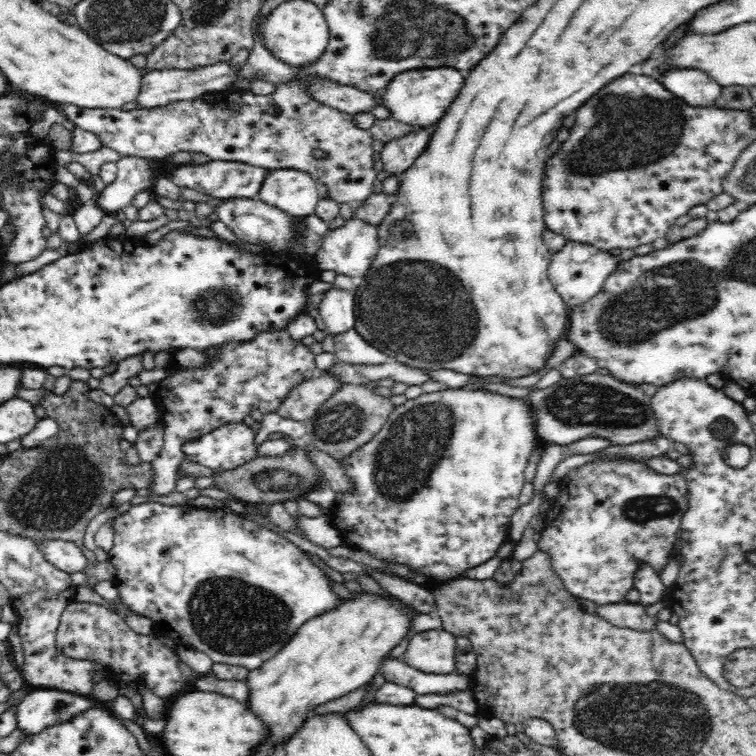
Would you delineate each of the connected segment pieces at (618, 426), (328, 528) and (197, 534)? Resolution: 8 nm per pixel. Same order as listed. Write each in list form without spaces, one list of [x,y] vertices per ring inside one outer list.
[[[592,373],[586,376],[570,378],[570,380],[565,380],[564,378],[562,378],[559,382],[556,382],[556,384],[553,384],[548,388],[533,392],[524,399],[527,399],[527,402],[529,402],[529,405],[531,406],[531,408],[533,408],[533,411],[535,412],[535,419],[537,422],[537,434],[540,436],[542,441],[546,442],[547,444],[556,443],[564,446],[564,444],[572,444],[572,442],[576,442],[576,440],[582,440],[582,438],[604,438],[608,440],[610,444],[629,445],[637,442],[651,441],[654,440],[656,437],[662,435],[659,431],[659,428],[657,427],[657,420],[651,407],[651,398],[642,393],[642,389],[640,389],[639,386],[621,382],[620,380],[613,378],[611,375],[600,376],[600,374]]]
[[[326,515],[318,518],[302,516],[296,521],[299,528],[301,528],[301,532],[305,534],[305,538],[310,542],[314,542],[316,546],[322,546],[325,549],[340,545],[346,546],[341,533]]]
[[[149,502],[132,505],[127,512],[117,516],[112,521],[112,533],[114,533],[113,545],[108,552],[108,560],[115,568],[113,581],[118,590],[118,602],[128,606],[130,611],[153,621],[158,631],[167,634],[176,645],[183,644],[196,648],[208,654],[208,657],[215,663],[236,665],[247,668],[249,671],[260,668],[264,662],[272,659],[287,644],[302,624],[305,624],[310,618],[333,610],[341,602],[341,599],[330,590],[331,580],[308,559],[303,550],[256,520],[248,519],[246,514],[228,512],[225,508],[202,509],[189,504],[168,507],[161,503]]]

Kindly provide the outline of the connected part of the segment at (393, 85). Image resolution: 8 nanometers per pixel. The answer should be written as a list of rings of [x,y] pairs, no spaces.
[[[427,68],[407,70],[396,75],[387,85],[381,104],[390,111],[388,119],[396,120],[414,127],[428,128],[436,125],[444,118],[448,106],[452,106],[454,98],[460,94],[464,86],[464,76],[452,68]]]

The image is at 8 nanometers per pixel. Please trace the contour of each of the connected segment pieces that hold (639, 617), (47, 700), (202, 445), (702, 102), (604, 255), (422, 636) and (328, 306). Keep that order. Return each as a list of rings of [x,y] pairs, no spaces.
[[[609,603],[598,605],[595,613],[617,627],[634,630],[652,630],[652,628],[655,628],[656,618],[646,616],[644,607],[644,605],[639,603]]]
[[[35,688],[15,706],[17,729],[25,736],[35,735],[52,726],[62,726],[64,722],[72,721],[92,706],[90,697],[56,689]]]
[[[230,423],[185,442],[183,451],[186,458],[196,464],[229,471],[258,456],[254,435],[245,423]]]
[[[670,70],[658,80],[676,97],[694,108],[716,107],[716,99],[721,97],[722,86],[708,74],[700,70]]]
[[[568,241],[562,250],[553,253],[547,273],[556,292],[570,308],[595,297],[602,290],[604,281],[616,270],[620,263],[618,260],[619,257],[594,246]]]
[[[444,629],[420,631],[408,640],[408,650],[400,659],[426,674],[450,674],[456,671],[454,639],[455,636]]]
[[[332,287],[325,292],[319,303],[319,314],[325,331],[339,335],[355,328],[355,295],[352,292]]]

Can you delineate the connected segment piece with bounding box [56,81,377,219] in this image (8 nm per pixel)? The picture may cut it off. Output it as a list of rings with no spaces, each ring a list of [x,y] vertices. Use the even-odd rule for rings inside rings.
[[[298,81],[297,83],[284,83],[283,85],[278,85],[274,94],[271,96],[260,97],[256,96],[252,92],[236,92],[228,89],[227,91],[222,91],[221,93],[214,93],[209,95],[204,95],[192,100],[192,102],[178,102],[178,104],[168,104],[168,106],[158,107],[154,109],[144,109],[144,110],[96,110],[89,108],[80,108],[74,105],[57,105],[58,111],[68,119],[71,123],[74,123],[76,129],[86,130],[96,134],[98,139],[102,142],[105,148],[112,148],[116,152],[122,154],[124,157],[140,157],[140,158],[164,158],[164,156],[170,156],[177,152],[200,152],[206,154],[212,161],[226,161],[226,162],[242,162],[243,164],[248,164],[251,166],[258,166],[266,170],[279,170],[279,169],[295,169],[298,171],[306,172],[310,174],[316,182],[324,184],[329,190],[329,196],[332,200],[336,200],[340,205],[339,214],[345,219],[351,219],[355,217],[356,209],[359,208],[361,202],[367,199],[372,194],[372,189],[375,186],[373,182],[377,181],[376,172],[374,172],[374,152],[372,148],[374,137],[371,135],[370,131],[360,130],[356,125],[353,124],[353,116],[344,114],[317,102],[316,99],[312,99],[306,91],[304,91],[304,85]],[[314,150],[323,150],[326,154],[322,158],[314,157]]]

